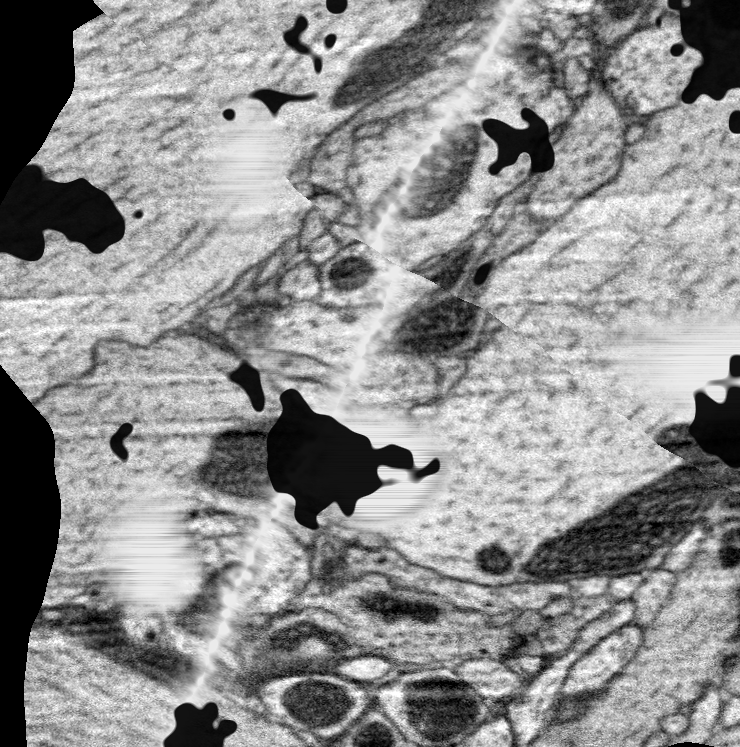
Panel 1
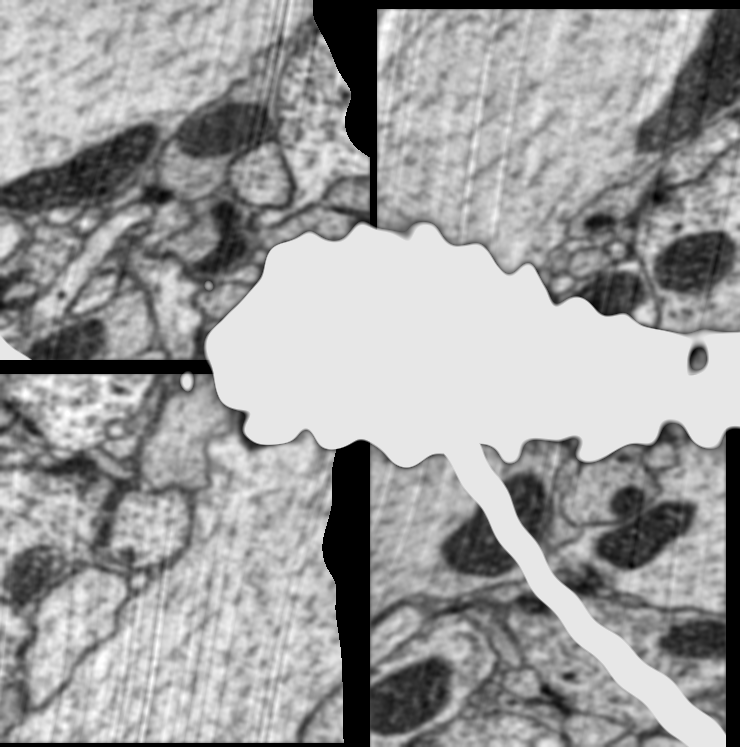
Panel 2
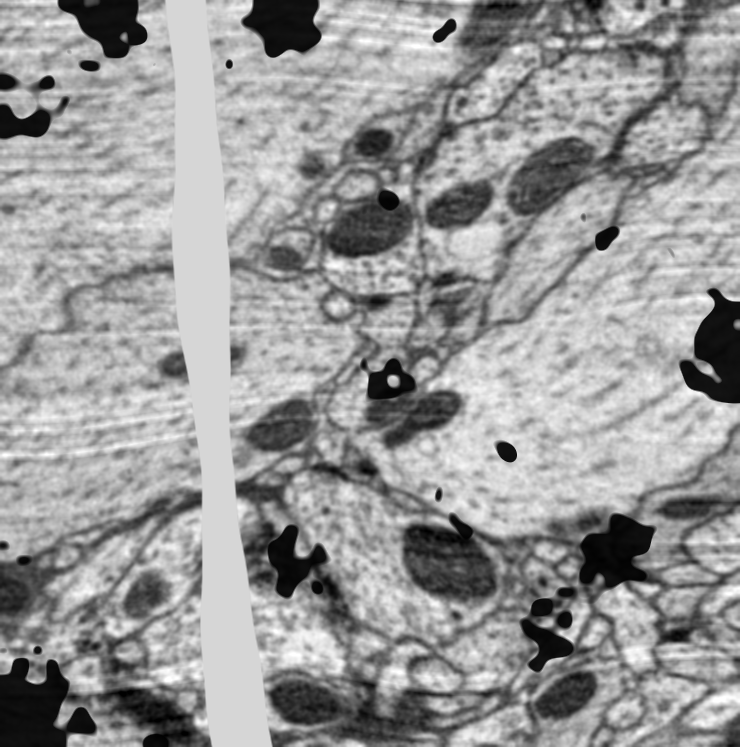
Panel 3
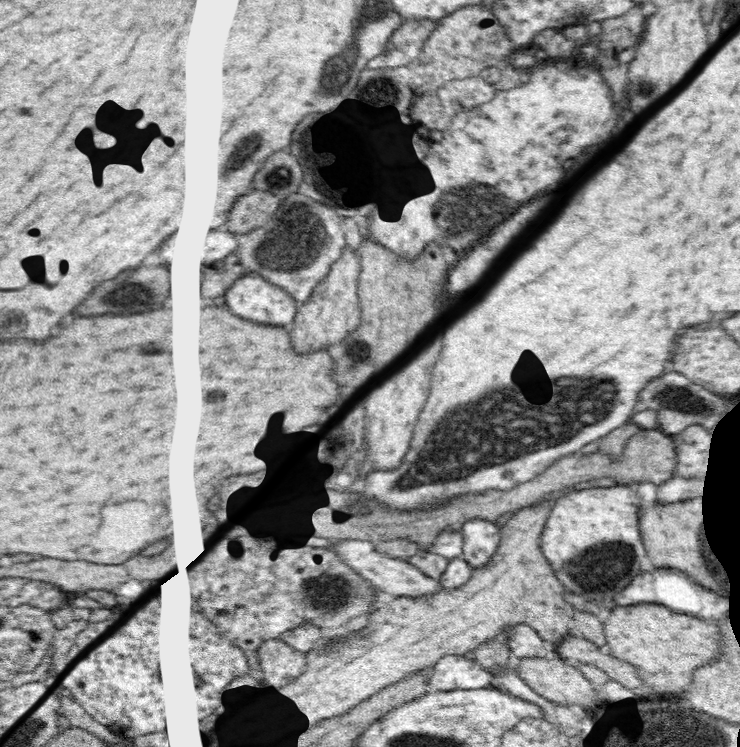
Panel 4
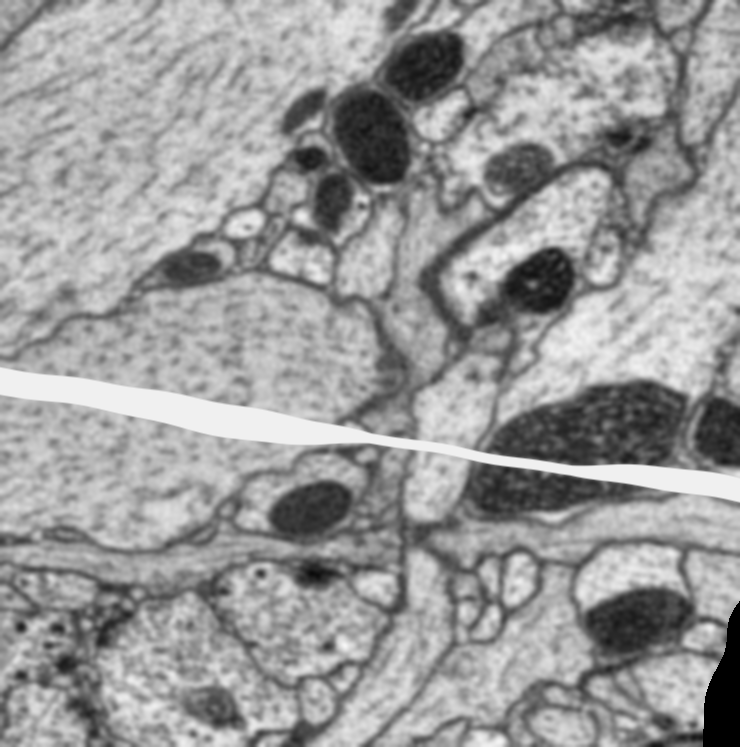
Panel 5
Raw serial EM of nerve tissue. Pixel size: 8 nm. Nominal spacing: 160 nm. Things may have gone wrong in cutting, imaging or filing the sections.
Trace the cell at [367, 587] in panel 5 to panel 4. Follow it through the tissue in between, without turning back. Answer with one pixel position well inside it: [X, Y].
[391, 576]

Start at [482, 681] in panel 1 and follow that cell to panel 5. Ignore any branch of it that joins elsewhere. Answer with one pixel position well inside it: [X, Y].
[319, 703]

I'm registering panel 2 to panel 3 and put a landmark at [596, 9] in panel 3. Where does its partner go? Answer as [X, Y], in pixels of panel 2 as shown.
[42, 416]

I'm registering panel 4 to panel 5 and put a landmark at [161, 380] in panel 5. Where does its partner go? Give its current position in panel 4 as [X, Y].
[105, 421]

